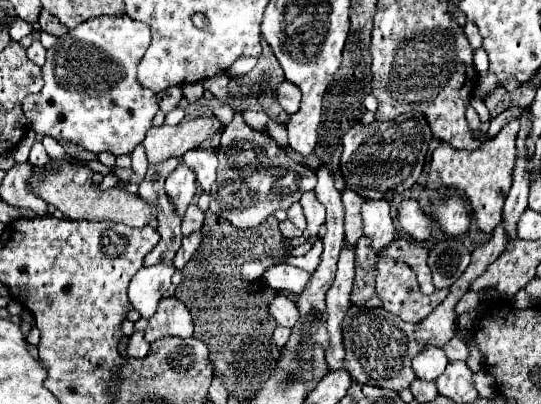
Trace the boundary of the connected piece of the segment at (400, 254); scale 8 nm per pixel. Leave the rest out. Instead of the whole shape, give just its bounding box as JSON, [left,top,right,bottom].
[377,238,435,294]

